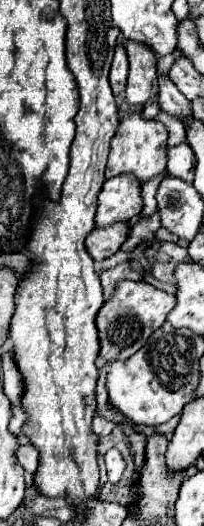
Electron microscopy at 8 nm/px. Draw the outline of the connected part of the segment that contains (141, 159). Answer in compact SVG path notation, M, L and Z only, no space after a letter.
M140 114L126 116L120 122L116 136L112 138L112 144L110 144L106 178L114 178L114 176L120 176L120 174L132 174L132 176L136 176L136 180L140 184L146 184L154 176L164 174L166 162L168 162L166 140L168 140L168 132L164 128L164 124L160 124L156 120L144 120Z

